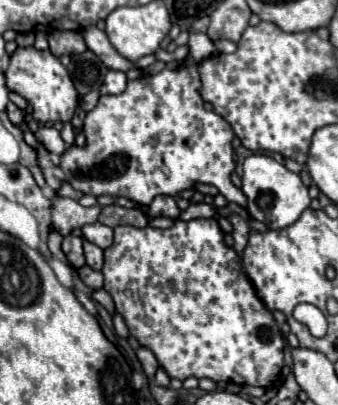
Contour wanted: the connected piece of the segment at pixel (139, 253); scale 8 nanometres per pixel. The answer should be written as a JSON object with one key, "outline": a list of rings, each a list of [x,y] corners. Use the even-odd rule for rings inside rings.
{"outline":[[[176,218],[168,230],[116,226],[114,244],[104,250],[102,274],[104,290],[112,296],[116,312],[124,318],[130,334],[154,352],[170,378],[186,380],[196,376],[262,388],[270,388],[278,380],[284,366],[284,338],[274,316],[254,294],[234,248],[224,244],[224,234],[214,218],[190,222]]]}

